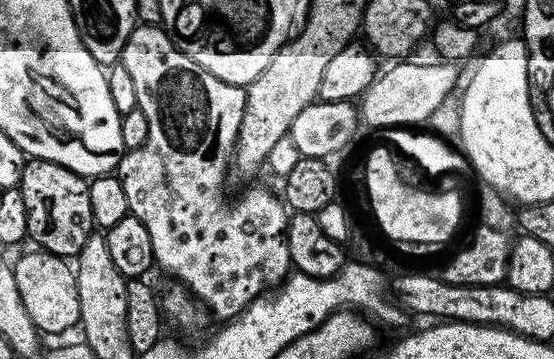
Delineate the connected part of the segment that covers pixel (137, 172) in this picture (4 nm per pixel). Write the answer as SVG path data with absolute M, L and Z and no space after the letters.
M134 25L131 36L126 40L125 46L121 50L119 62L120 65L127 68L127 72L131 72L131 80L135 80L137 109L147 116L147 128L149 129L145 143L137 150L131 150L120 155L115 166L115 177L120 180L123 192L127 196L129 214L140 220L147 228L147 232L151 236L154 263L158 267L161 265L173 277L173 280L176 280L184 289L188 290L214 319L232 320L238 314L243 313L246 308L252 306L256 298L262 297L270 288L276 287L291 270L287 240L285 239L289 214L282 199L278 195L276 198L269 190L249 190L246 194L239 195L234 200L233 206L225 199L225 173L231 170L239 124L243 120L243 112L245 111L246 87L227 84L223 80L219 80L219 76L211 76L211 72L207 72L202 66L195 64L195 60L191 60L191 56L184 54L161 26Z

